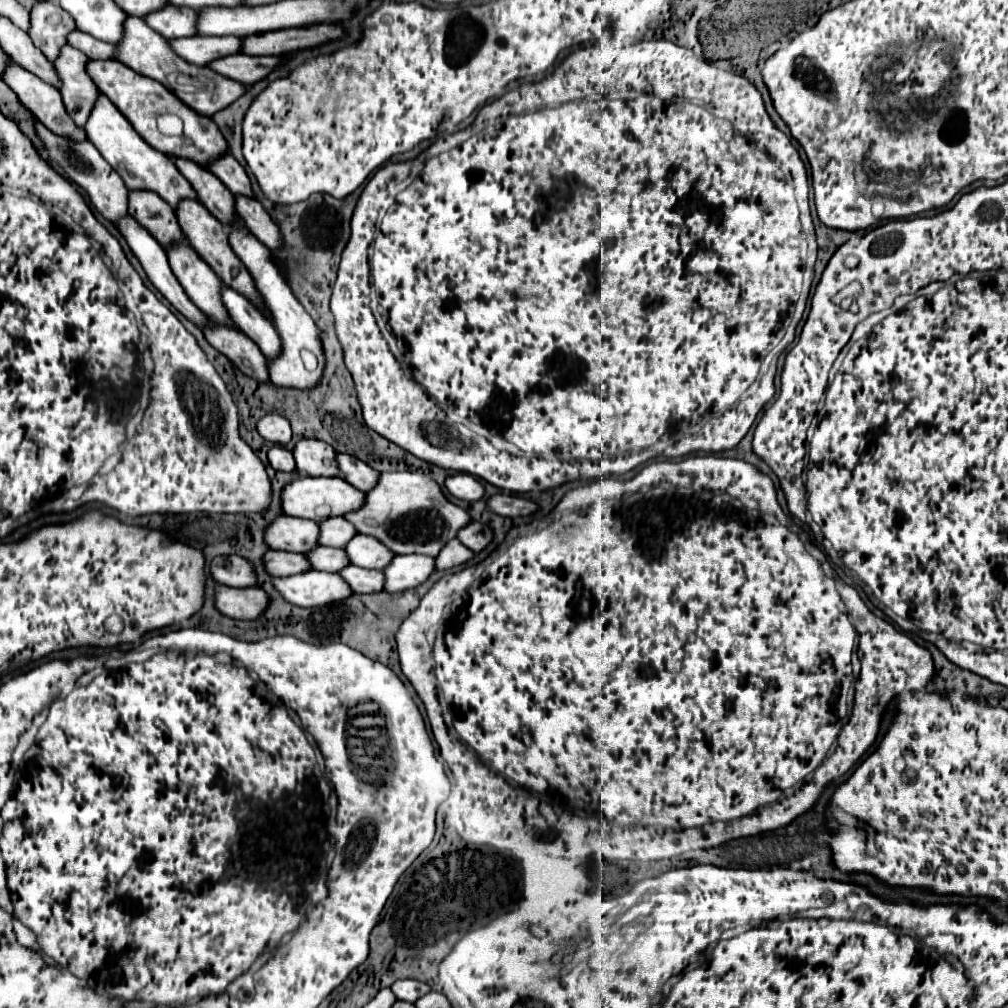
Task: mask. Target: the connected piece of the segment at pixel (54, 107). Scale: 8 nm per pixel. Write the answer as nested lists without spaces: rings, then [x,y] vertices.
[[[11,58],[5,64],[1,80],[19,96],[23,106],[27,106],[33,116],[49,126],[53,132],[71,134],[71,138],[87,138],[83,134],[83,128],[75,128],[73,122],[67,118],[67,112],[63,110],[63,102],[59,98],[59,90],[55,86],[43,82],[39,76],[21,68]]]

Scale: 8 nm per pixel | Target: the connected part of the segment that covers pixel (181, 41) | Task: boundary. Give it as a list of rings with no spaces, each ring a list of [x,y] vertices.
[[[191,36],[191,38],[173,38],[169,40],[171,50],[197,66],[205,66],[207,62],[213,62],[213,58],[221,58],[227,54],[239,52],[239,38],[235,36]]]

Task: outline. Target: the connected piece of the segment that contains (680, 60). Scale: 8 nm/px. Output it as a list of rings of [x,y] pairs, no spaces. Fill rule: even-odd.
[[[665,39],[637,42],[637,44],[625,46],[625,48],[585,46],[585,48],[577,48],[575,52],[571,52],[549,78],[545,78],[537,84],[523,84],[515,90],[509,90],[499,100],[483,106],[479,110],[475,122],[465,130],[439,138],[439,153],[436,153],[432,158],[427,158],[425,162],[424,158],[418,157],[406,162],[390,163],[389,166],[381,168],[369,180],[369,184],[365,186],[351,218],[351,240],[341,255],[337,282],[333,286],[333,296],[331,296],[331,312],[335,316],[335,334],[337,334],[337,340],[343,348],[345,366],[353,376],[357,400],[361,404],[365,424],[371,430],[375,430],[383,438],[391,440],[393,444],[405,448],[407,452],[411,452],[413,456],[417,456],[425,462],[431,462],[431,464],[441,466],[445,470],[467,472],[467,474],[479,476],[481,480],[487,480],[489,484],[497,486],[503,492],[523,494],[523,492],[531,492],[531,490],[555,488],[555,486],[569,482],[569,480],[587,480],[587,478],[595,480],[595,478],[601,478],[605,474],[625,474],[625,472],[633,470],[635,466],[639,466],[639,464],[643,464],[655,456],[679,458],[683,454],[699,452],[699,450],[721,452],[721,450],[735,448],[743,440],[743,436],[749,432],[749,428],[753,426],[761,408],[775,396],[774,378],[777,363],[773,360],[769,372],[765,376],[761,376],[761,380],[759,380],[760,387],[757,394],[751,394],[747,398],[749,402],[747,400],[743,402],[743,398],[741,398],[747,392],[747,388],[755,382],[763,358],[785,336],[785,330],[791,324],[791,318],[795,316],[799,302],[805,298],[807,284],[813,278],[813,264],[817,260],[817,252],[815,228],[810,206],[807,204],[807,170],[805,170],[805,164],[799,158],[799,152],[791,144],[791,140],[773,124],[773,120],[769,118],[769,114],[763,106],[763,98],[761,98],[759,90],[747,78],[743,78],[735,72],[719,70],[719,68],[711,66],[709,62],[695,58],[695,54],[691,50],[681,48],[681,46]],[[391,350],[399,350],[399,356],[395,358],[391,354]],[[429,422],[437,422],[441,426],[431,428],[431,432],[423,432],[423,426]],[[491,432],[499,434],[505,442],[513,444],[517,450],[511,454],[509,450],[499,450],[497,446],[493,446]]]

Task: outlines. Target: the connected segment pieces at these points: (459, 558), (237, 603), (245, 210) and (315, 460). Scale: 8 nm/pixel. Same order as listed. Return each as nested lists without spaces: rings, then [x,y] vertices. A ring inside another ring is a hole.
[[[451,540],[451,542],[447,542],[447,546],[441,548],[439,556],[435,558],[435,568],[449,570],[453,566],[459,566],[459,564],[471,560],[471,558],[473,558],[473,552],[467,546],[463,546],[459,540]]]
[[[217,584],[213,602],[215,602],[215,608],[229,618],[253,620],[265,610],[267,594],[257,586],[231,588],[225,584]]]
[[[235,194],[235,212],[243,220],[243,224],[269,248],[275,250],[279,246],[279,228],[271,222],[269,214],[255,198],[245,198]]]
[[[299,440],[293,450],[297,472],[307,476],[337,476],[335,470],[335,450],[327,442],[319,440]]]

